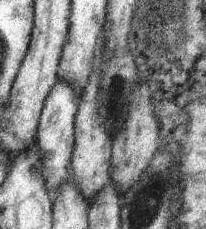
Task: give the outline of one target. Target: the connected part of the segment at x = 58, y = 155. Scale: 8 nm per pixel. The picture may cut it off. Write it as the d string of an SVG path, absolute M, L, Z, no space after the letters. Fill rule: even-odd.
M60 77L57 86L51 90L45 101L43 116L39 124L37 144L44 160L44 175L47 176L48 188L54 193L64 182L72 177L72 158L75 153L75 118L79 112L80 92L71 83Z

